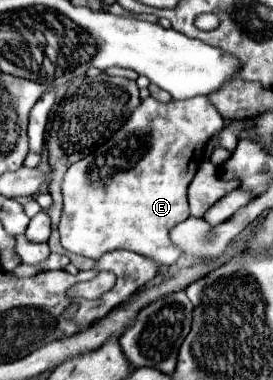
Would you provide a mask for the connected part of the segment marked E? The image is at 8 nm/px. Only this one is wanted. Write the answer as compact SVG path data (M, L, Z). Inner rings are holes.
M153 97L141 99L127 123L105 145L97 147L97 151L67 169L61 183L65 203L59 221L61 245L71 253L91 259L99 259L107 251L129 249L167 267L177 263L183 251L173 245L169 233L177 223L189 217L187 185L191 183L199 163L203 161L205 143L223 127L225 121L207 97L169 103L159 103Z

